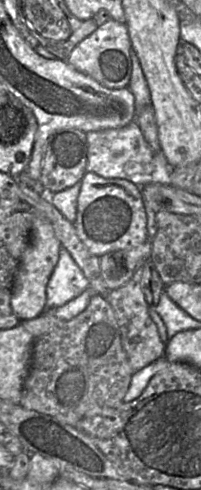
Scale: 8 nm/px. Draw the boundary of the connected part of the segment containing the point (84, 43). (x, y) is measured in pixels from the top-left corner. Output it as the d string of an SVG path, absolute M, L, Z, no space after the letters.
M111 18L83 39L72 50L66 61L107 88L122 88L128 86L131 78L131 50L131 41L126 25Z

